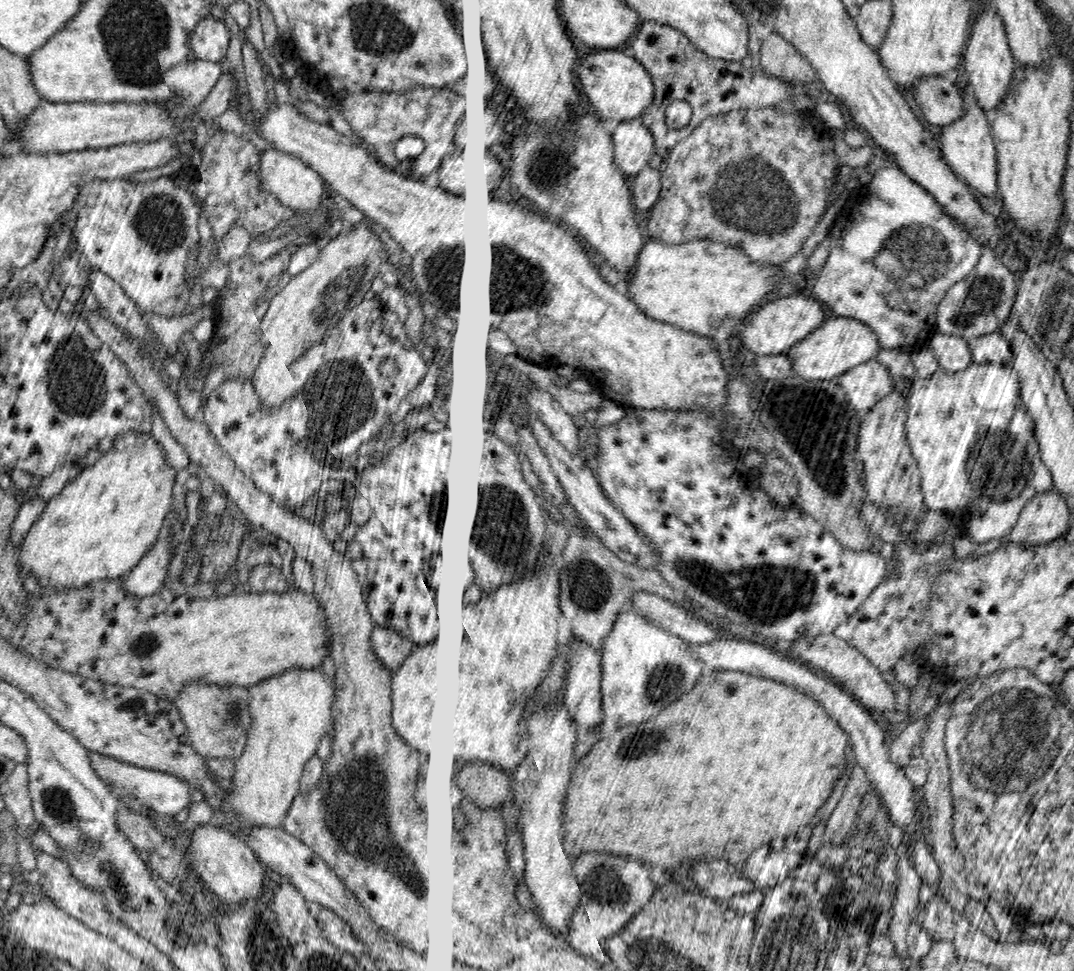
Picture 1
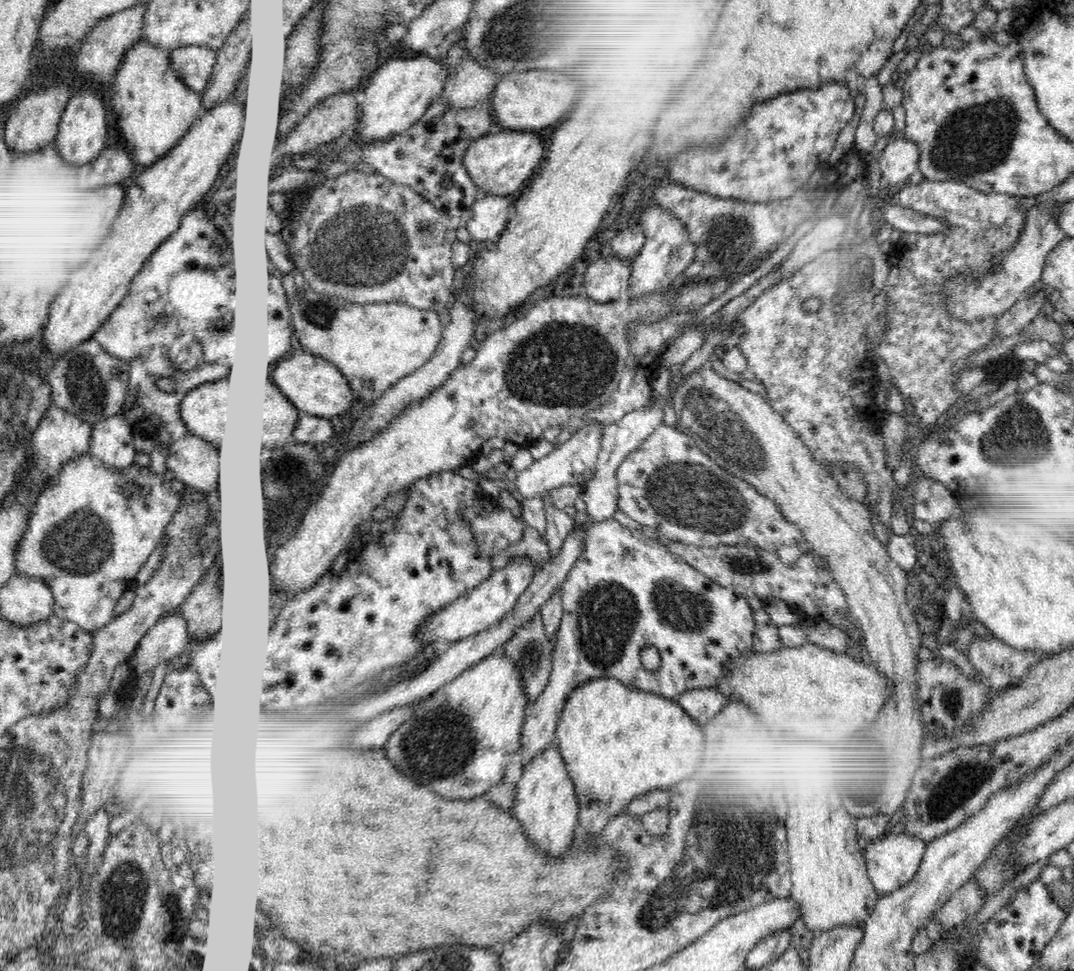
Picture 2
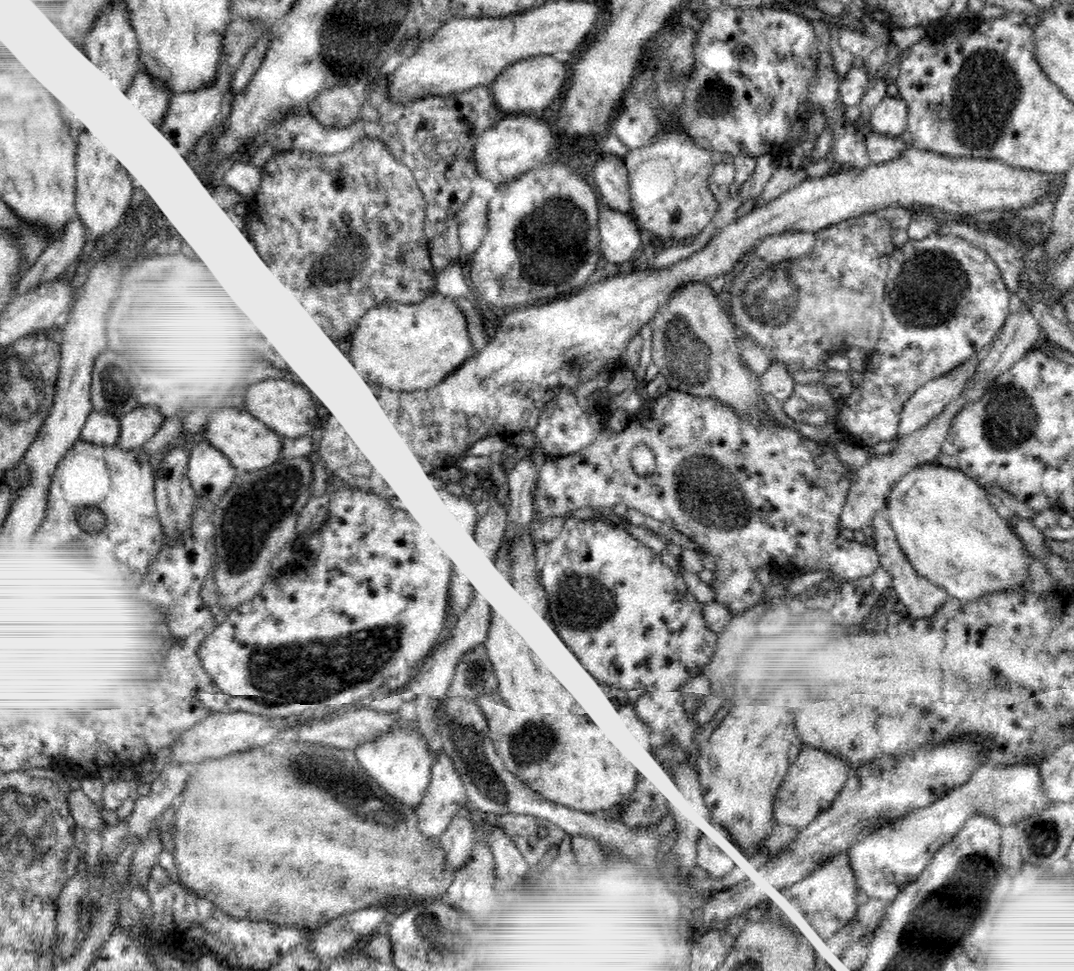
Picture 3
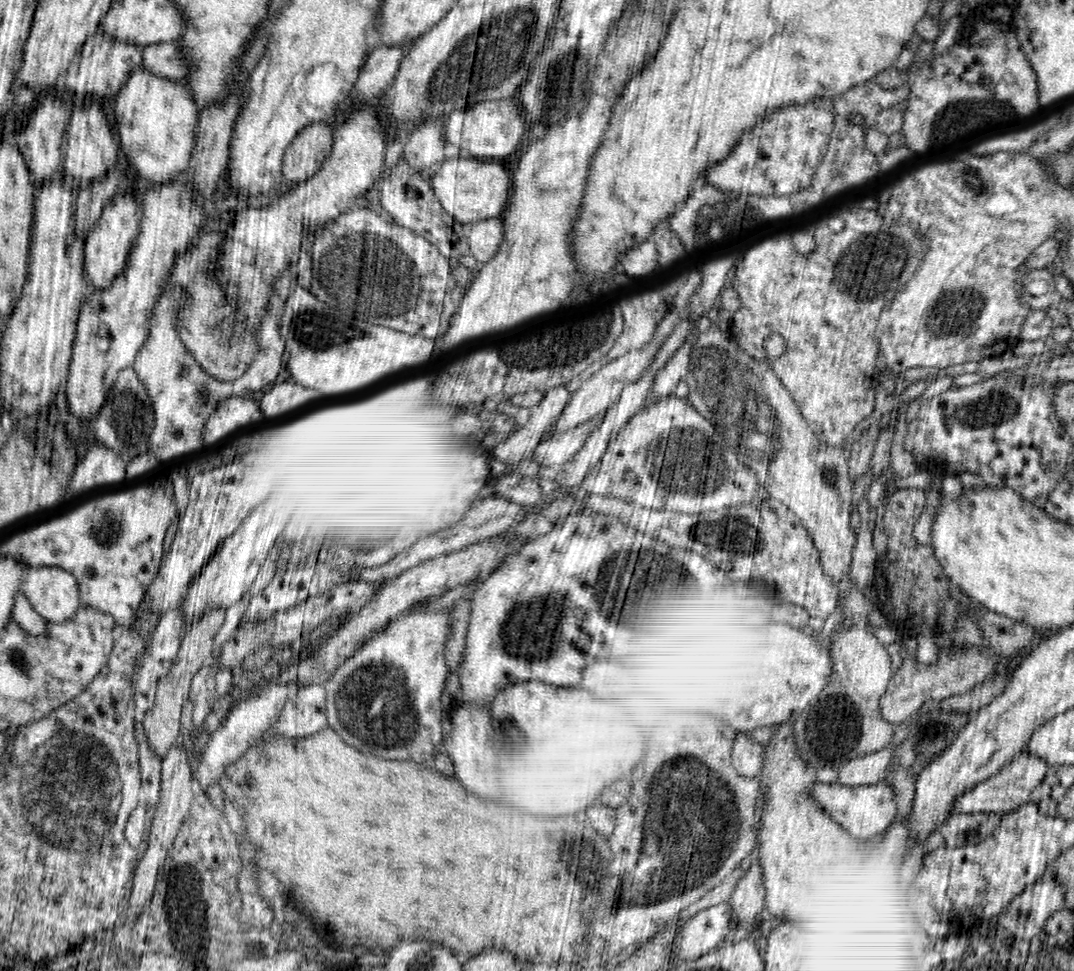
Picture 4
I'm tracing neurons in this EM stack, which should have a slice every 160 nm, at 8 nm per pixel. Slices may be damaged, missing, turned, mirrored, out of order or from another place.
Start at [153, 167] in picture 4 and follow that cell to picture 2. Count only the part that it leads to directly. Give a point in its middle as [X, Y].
[155, 110]

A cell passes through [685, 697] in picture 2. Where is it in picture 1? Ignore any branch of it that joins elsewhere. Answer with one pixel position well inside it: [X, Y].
[391, 649]

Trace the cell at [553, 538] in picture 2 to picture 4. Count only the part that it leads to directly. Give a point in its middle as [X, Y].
[514, 450]

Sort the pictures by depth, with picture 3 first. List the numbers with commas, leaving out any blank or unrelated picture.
3, 1, 2, 4

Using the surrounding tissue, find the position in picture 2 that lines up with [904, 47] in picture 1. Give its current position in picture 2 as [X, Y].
[178, 92]

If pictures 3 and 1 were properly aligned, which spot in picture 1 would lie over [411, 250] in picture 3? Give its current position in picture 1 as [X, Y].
[686, 188]

